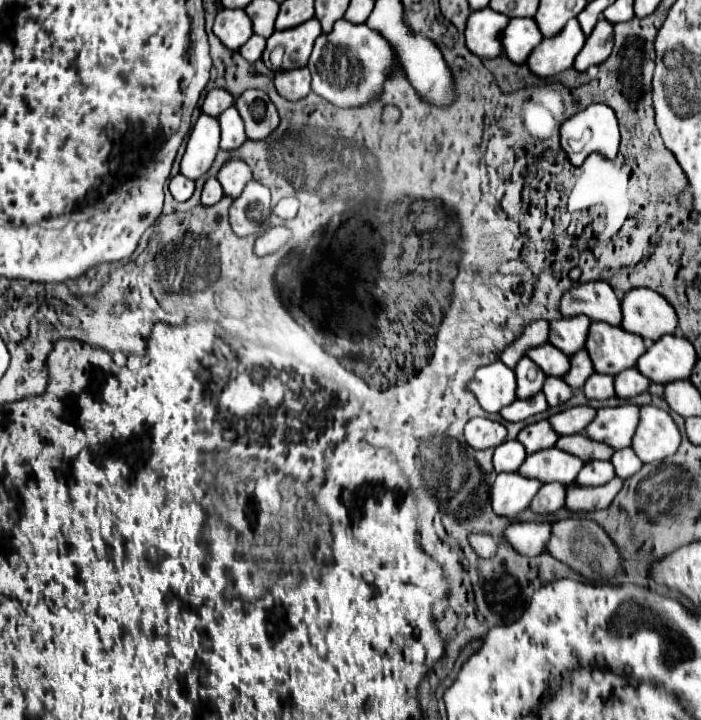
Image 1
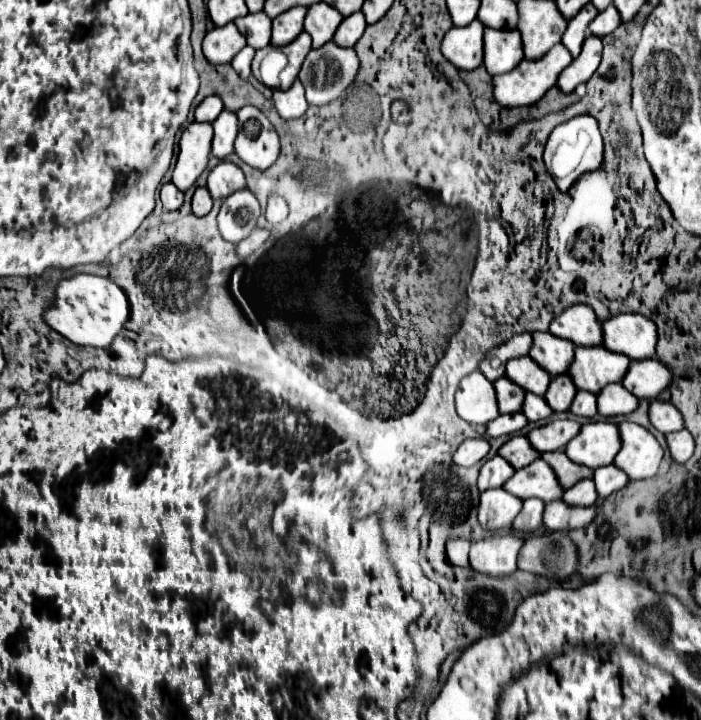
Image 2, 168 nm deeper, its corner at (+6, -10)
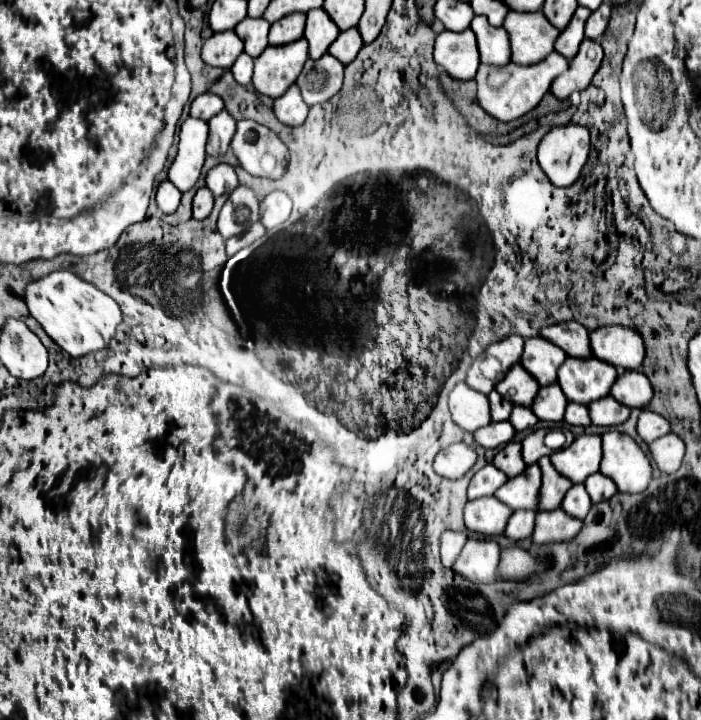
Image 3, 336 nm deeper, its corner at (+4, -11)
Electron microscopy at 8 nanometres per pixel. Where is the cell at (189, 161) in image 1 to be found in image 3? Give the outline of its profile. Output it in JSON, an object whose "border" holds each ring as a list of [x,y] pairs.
{"border":[[[188,118],[180,128],[178,154],[168,168],[168,180],[180,190],[190,190],[202,170],[206,158],[206,140],[208,140],[208,124],[196,118]]]}

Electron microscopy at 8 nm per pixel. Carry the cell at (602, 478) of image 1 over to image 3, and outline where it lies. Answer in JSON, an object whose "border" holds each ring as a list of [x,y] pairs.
{"border":[[[576,484],[576,486],[572,486],[572,488],[566,492],[560,508],[562,508],[566,514],[570,514],[570,516],[574,516],[574,518],[578,518],[578,520],[584,520],[586,514],[588,514],[588,510],[590,510],[590,504],[592,504],[592,502],[590,502],[590,496],[588,496],[586,488],[582,488],[582,484]]]}

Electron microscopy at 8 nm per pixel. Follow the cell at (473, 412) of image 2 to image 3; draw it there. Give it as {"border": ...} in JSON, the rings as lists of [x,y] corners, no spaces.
{"border":[[[460,382],[448,396],[448,406],[452,420],[466,432],[474,432],[490,424],[488,398],[480,392],[474,392],[466,382]]]}

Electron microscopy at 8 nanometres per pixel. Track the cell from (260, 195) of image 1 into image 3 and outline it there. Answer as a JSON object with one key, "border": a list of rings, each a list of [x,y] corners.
{"border":[[[238,186],[230,192],[218,216],[218,232],[224,238],[242,234],[250,224],[258,222],[258,198],[248,186]]]}

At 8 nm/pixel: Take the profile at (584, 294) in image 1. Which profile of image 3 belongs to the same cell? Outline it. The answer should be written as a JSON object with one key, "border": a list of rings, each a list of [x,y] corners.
{"border":[[[562,322],[562,324],[546,326],[540,330],[538,336],[552,342],[558,348],[562,348],[566,352],[566,356],[590,358],[588,330],[582,328],[582,324],[578,324],[578,322]]]}

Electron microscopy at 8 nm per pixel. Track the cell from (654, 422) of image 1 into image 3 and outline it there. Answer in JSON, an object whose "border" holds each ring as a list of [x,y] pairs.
{"border":[[[614,430],[602,434],[602,462],[598,472],[610,478],[618,492],[628,494],[642,492],[652,478],[648,456],[630,436]]]}

